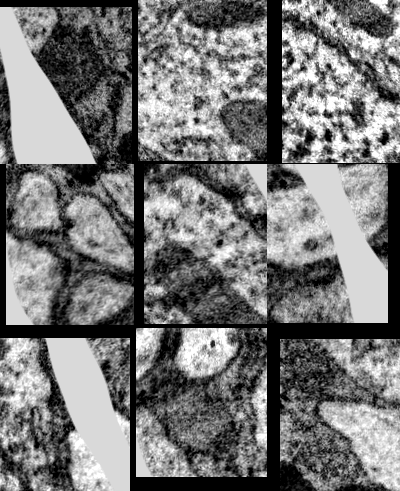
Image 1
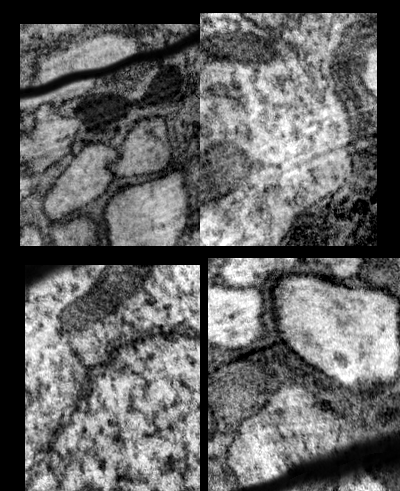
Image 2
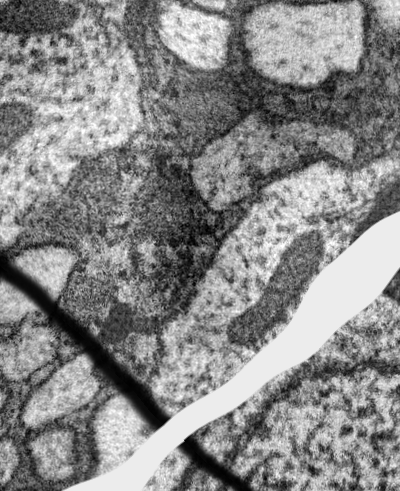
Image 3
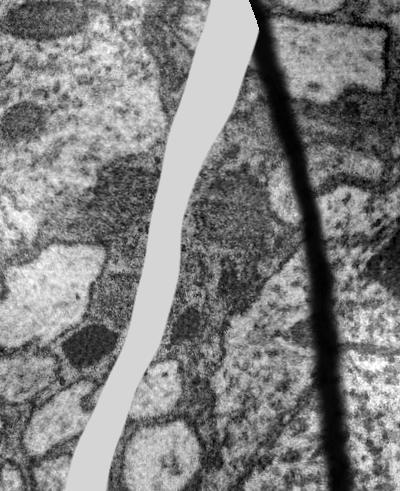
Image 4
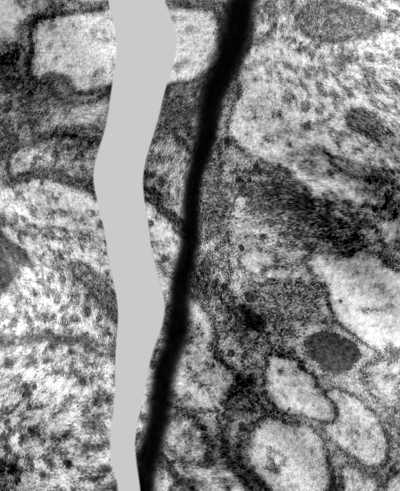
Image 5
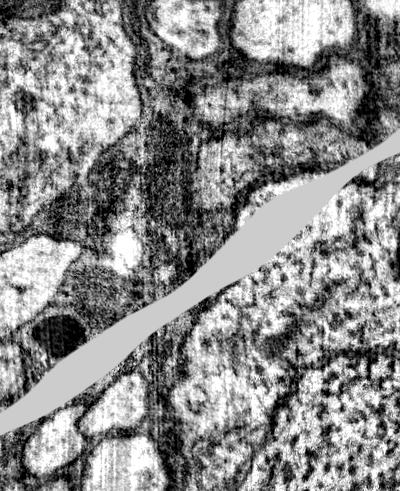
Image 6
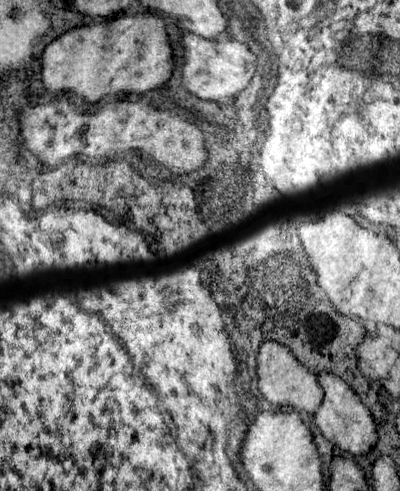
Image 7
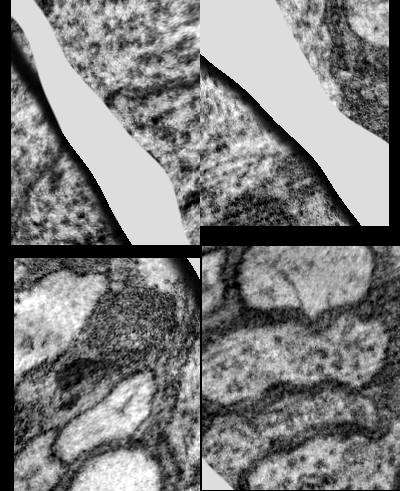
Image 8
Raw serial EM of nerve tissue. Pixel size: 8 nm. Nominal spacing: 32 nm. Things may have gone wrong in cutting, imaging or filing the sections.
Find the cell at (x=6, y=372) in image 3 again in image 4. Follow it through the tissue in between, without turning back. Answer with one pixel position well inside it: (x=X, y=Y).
(x=16, y=385)

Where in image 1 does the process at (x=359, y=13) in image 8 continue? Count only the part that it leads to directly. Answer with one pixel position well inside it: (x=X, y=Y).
(x=201, y=348)

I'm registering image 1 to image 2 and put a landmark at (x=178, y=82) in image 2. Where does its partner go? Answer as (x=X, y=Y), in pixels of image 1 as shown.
(x=126, y=152)

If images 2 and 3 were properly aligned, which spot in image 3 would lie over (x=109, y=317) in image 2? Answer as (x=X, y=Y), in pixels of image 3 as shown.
(x=278, y=323)

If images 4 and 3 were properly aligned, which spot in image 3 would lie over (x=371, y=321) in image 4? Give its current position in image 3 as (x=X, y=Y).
(x=393, y=340)

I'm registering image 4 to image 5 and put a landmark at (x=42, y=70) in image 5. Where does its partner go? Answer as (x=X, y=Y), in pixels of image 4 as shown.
(x=368, y=79)

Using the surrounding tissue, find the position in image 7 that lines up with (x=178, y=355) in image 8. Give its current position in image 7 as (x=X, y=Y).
(x=240, y=329)

